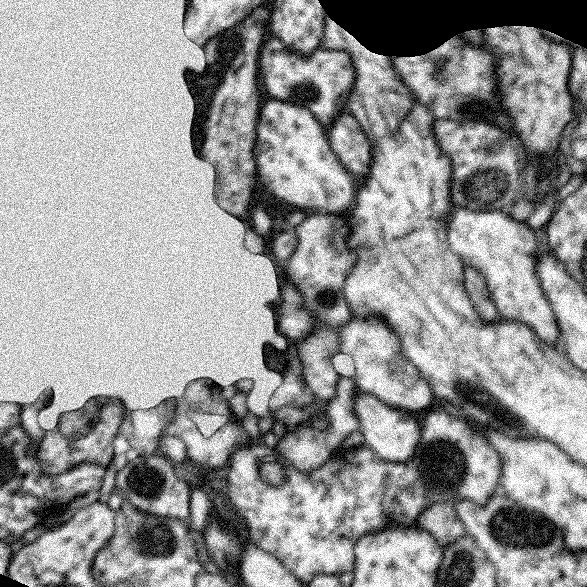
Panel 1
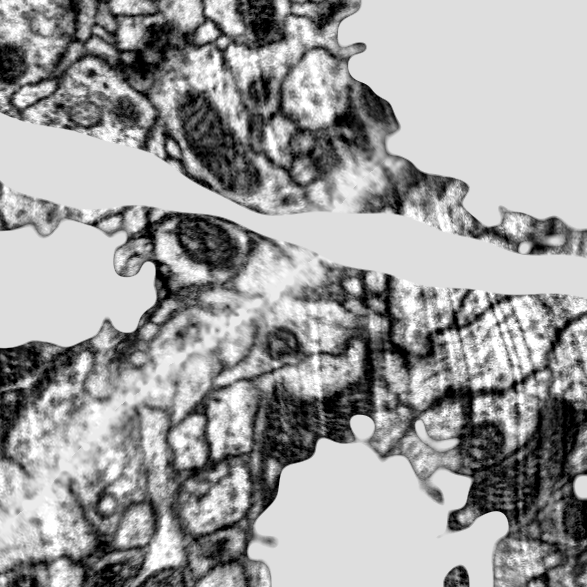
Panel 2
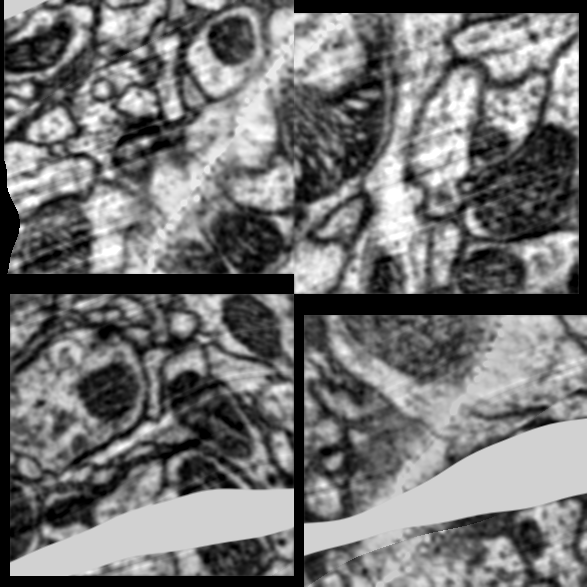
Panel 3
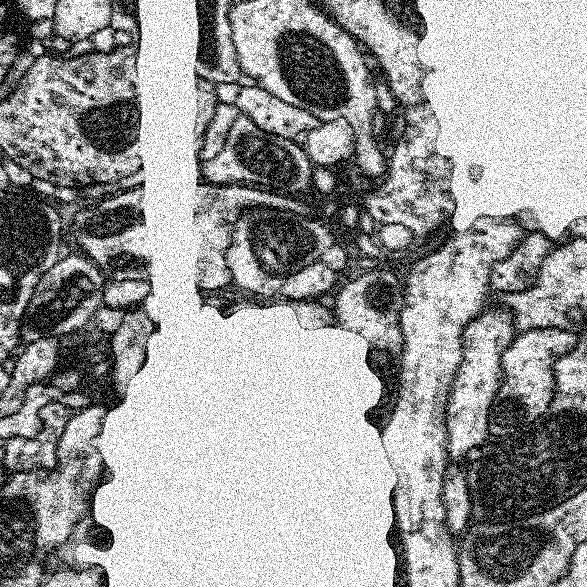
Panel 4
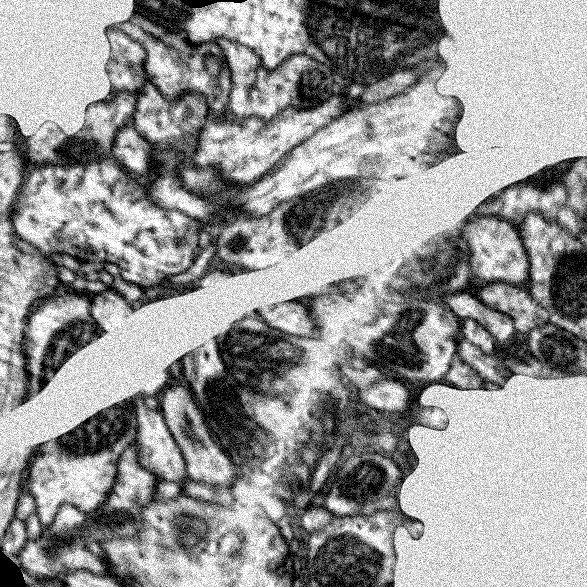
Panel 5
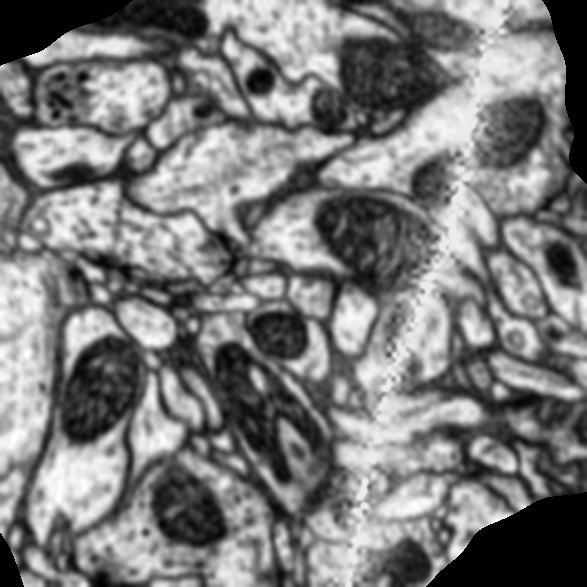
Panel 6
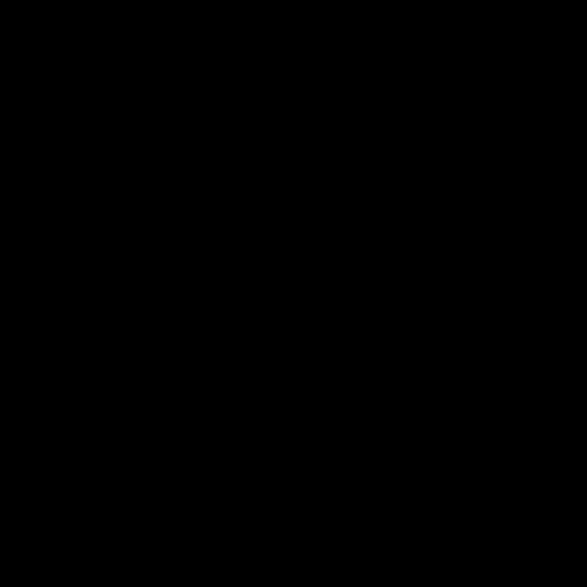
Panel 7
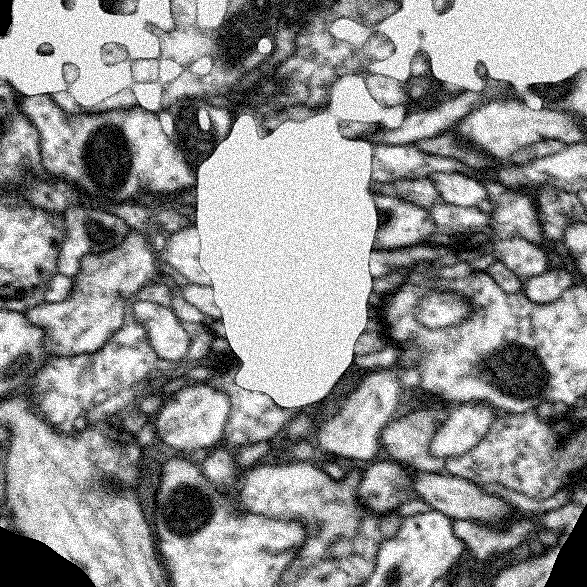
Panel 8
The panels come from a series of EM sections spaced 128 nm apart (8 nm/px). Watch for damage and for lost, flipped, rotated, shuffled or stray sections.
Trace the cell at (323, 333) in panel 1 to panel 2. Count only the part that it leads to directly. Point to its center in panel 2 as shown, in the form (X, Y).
(193, 385)

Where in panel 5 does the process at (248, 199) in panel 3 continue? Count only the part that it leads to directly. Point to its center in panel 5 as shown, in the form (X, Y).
(498, 256)

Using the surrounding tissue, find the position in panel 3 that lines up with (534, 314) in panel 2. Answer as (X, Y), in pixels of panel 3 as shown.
(543, 26)

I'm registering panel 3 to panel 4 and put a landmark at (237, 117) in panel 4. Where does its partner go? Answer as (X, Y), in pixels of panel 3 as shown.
(183, 370)

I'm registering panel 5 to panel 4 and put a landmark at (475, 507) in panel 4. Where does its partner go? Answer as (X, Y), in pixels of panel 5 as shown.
(413, 52)

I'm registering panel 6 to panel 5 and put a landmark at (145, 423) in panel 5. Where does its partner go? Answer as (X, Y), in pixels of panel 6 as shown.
(152, 382)

